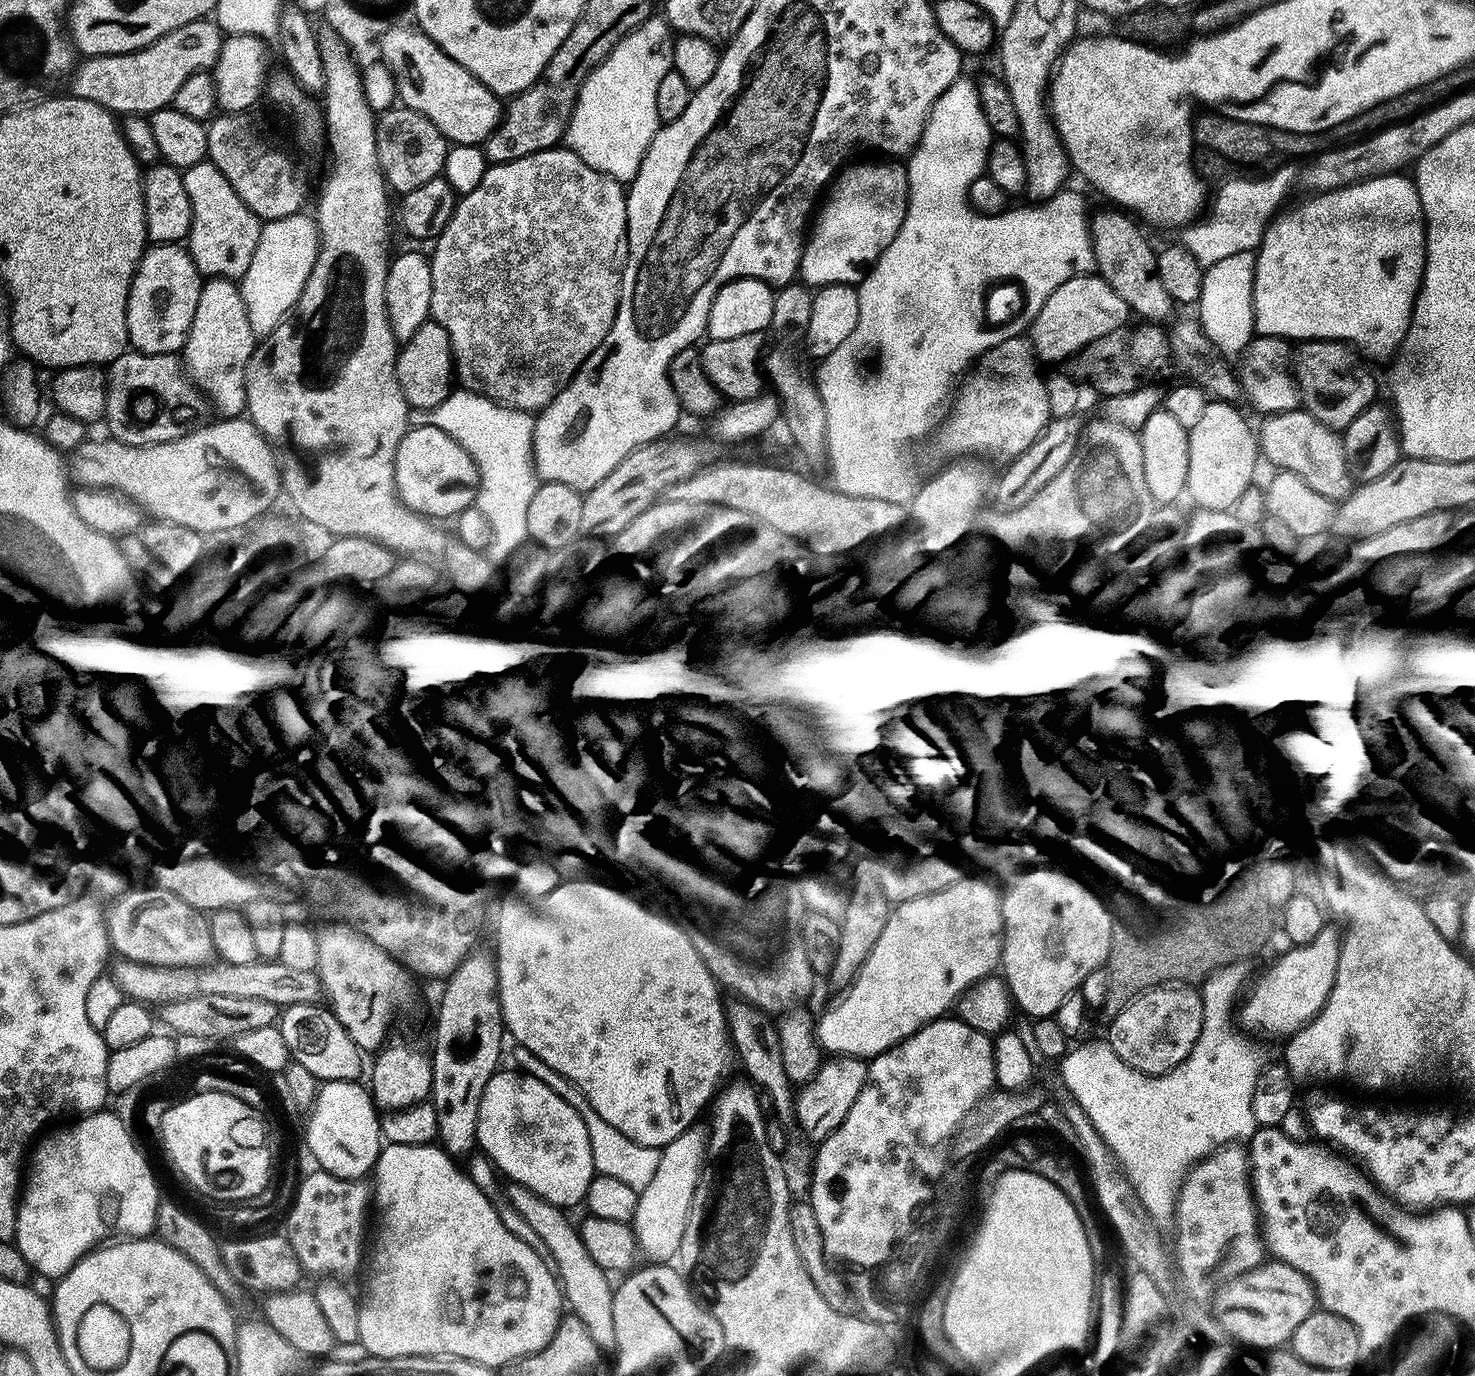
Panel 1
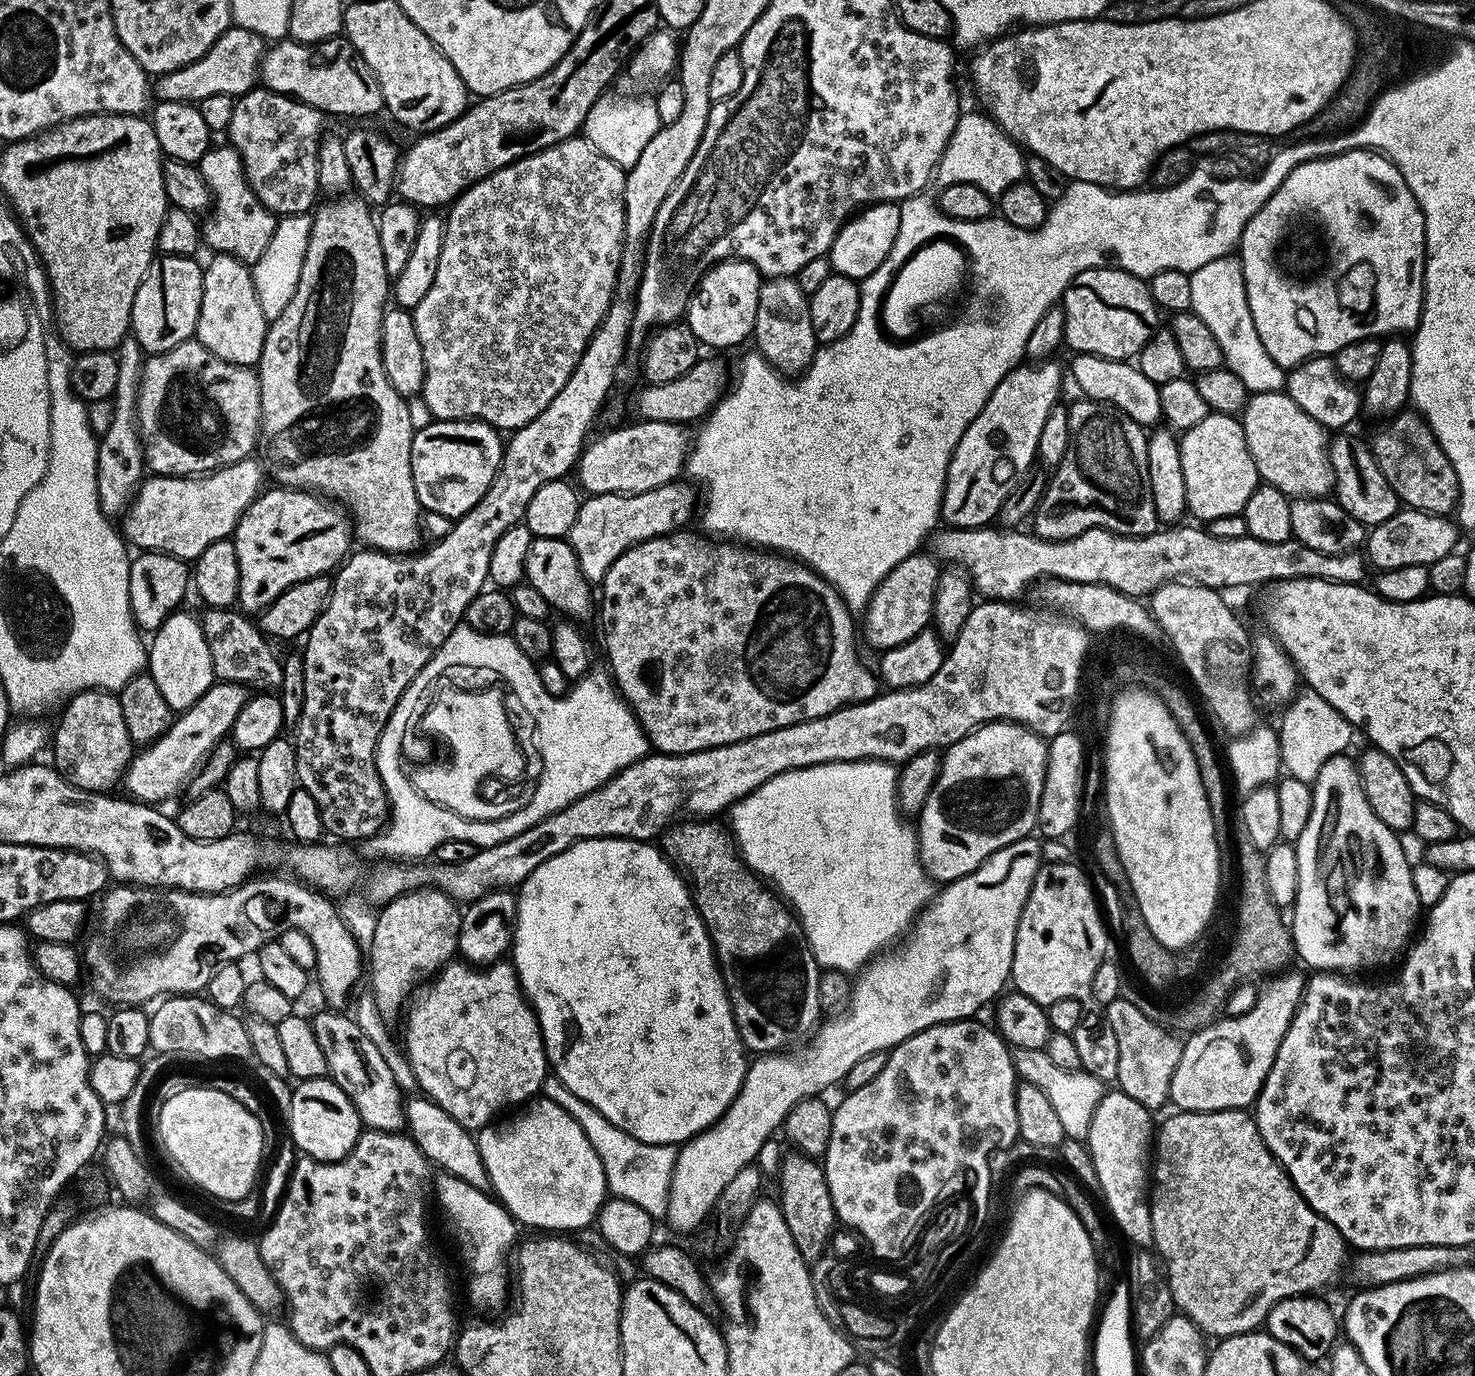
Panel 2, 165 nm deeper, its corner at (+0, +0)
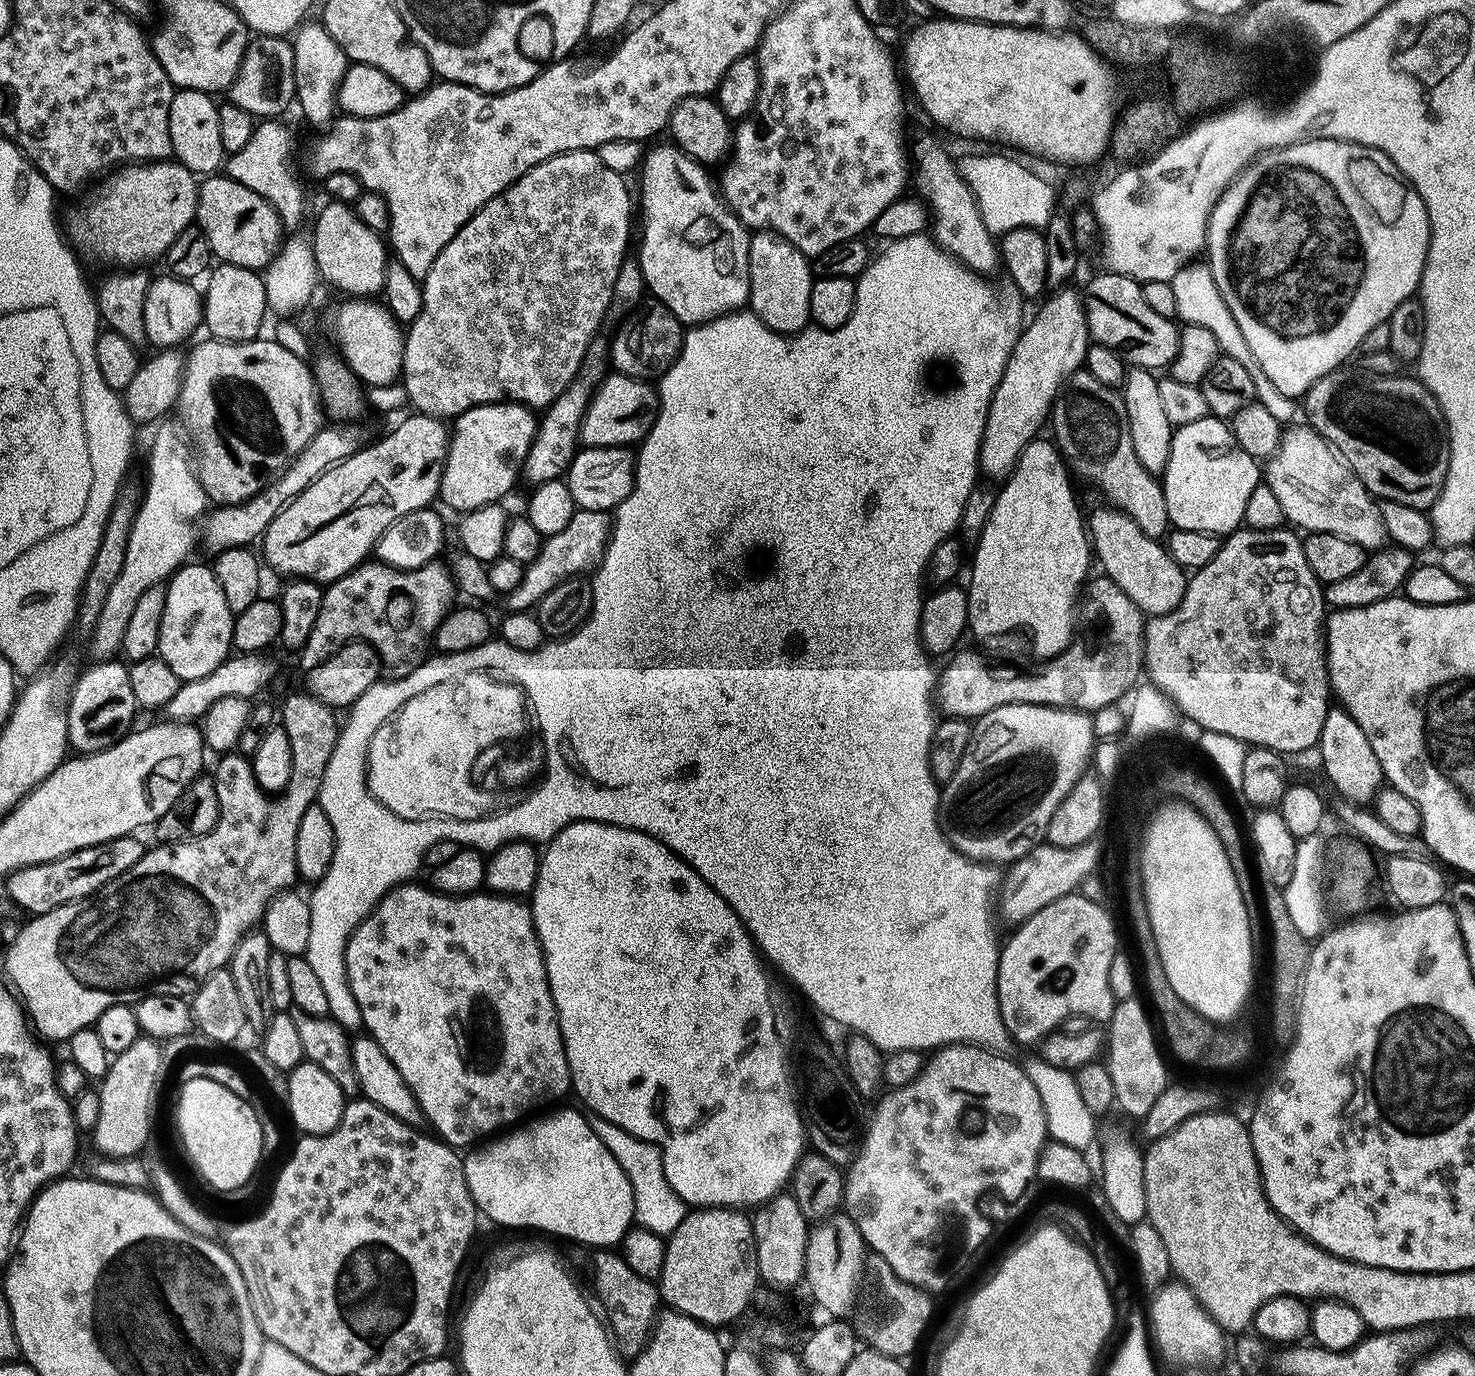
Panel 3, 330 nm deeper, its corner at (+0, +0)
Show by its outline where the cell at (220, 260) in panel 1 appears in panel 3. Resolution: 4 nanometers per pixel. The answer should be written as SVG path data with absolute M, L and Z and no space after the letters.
M264 118L252 131L250 142L242 150L231 153L226 160L226 175L232 180L242 182L246 190L254 190L284 221L285 229L296 230L304 220L304 188L292 169L292 132L279 119Z

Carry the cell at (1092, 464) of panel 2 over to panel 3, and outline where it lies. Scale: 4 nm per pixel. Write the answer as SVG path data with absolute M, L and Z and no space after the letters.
M1090 371L1075 372L1064 385L1060 395L1056 397L1056 403L1052 405L1050 428L1051 424L1054 443L1075 475L1077 472L1082 479L1089 480L1108 499L1105 501L1111 507L1125 512L1147 536L1160 538L1169 531L1164 485L1155 475L1147 472L1146 467L1142 466L1137 455L1134 454L1124 398L1115 387L1103 384Z

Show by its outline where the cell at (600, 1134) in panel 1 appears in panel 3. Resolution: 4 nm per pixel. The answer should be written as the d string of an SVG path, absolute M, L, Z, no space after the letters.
M593 1115L591 1122L594 1134L602 1138L602 1146L606 1146L610 1154L614 1154L618 1166L622 1166L630 1182L634 1194L635 1223L663 1238L671 1236L674 1230L678 1230L678 1222L682 1222L686 1214L686 1205L683 1195L677 1189L676 1192L672 1189L675 1187L664 1169L664 1154L660 1145L646 1142L622 1130L622 1126L614 1126L614 1122L603 1120L601 1116Z

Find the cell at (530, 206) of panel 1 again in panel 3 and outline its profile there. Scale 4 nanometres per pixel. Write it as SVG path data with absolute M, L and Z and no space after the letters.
M595 151L560 152L541 164L535 164L522 178L518 178L505 192L500 192L473 214L470 222L446 242L442 254L434 258L434 266L424 276L422 287L422 314L407 325L404 338L404 371L402 383L408 395L408 403L417 413L437 418L455 418L474 406L515 402L533 410L543 410L553 404L566 390L566 386L578 374L588 346L592 343L600 322L609 313L612 283L620 265L626 259L628 235L634 232L634 196L624 185L625 177L610 170Z

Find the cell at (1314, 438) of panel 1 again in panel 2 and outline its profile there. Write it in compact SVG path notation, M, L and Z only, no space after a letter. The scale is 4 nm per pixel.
M1346 434L1333 435L1328 446L1335 499L1350 515L1358 518L1360 524L1375 526L1386 522L1386 518L1400 511L1402 507L1400 499L1396 497L1390 482L1386 482L1386 474L1382 474L1378 462L1372 457L1371 447L1365 441L1363 444L1352 436L1342 435Z

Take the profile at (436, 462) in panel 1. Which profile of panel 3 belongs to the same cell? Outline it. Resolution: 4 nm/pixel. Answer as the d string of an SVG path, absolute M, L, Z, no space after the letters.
M515 402L474 406L455 417L448 438L448 457L440 479L439 499L456 514L473 512L476 508L503 501L503 496L515 486L516 479L521 479L528 451L536 437L537 423L538 416L533 409Z

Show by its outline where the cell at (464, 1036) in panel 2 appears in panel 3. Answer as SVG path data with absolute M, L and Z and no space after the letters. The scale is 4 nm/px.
M405 882L390 889L378 901L372 915L367 916L352 931L344 951L346 974L348 985L354 994L354 1002L358 1002L358 1010L362 1010L363 1031L372 1036L374 1042L378 1042L378 1046L386 1050L386 1058L390 1058L390 1062L398 1066L398 1074L402 1074L406 1086L410 1086L423 1119L432 1123L431 1131L444 1143L451 1144L457 1150L464 1150L469 1146L479 1145L485 1138L501 1130L519 1125L529 1114L540 1110L535 1108L566 1095L572 1088L572 1075L566 1062L560 1019L554 1006L544 965L544 951L536 933L531 907L523 899L501 896L487 890L472 892L468 896L449 896L446 892L437 892L435 887L423 888L416 883Z

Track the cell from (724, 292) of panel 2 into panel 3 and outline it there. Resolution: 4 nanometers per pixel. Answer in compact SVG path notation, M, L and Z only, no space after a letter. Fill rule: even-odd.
M675 143L660 144L653 152L645 151L642 156L642 163L639 165L640 172L640 196L638 192L638 224L644 229L640 232L640 256L638 255L638 263L642 274L644 275L644 283L649 293L655 299L662 301L666 307L676 315L681 324L685 326L695 326L704 324L707 320L717 320L719 316L727 316L729 312L743 309L749 303L751 294L750 274L748 273L748 243L750 239L749 229L744 227L744 223L736 217L736 213L725 204L725 199L718 191L717 185L708 177L709 169L705 165L699 164L697 160L693 160L691 156L686 155L681 148L677 148ZM668 220L680 220L676 224L676 228L672 228L668 232Z

